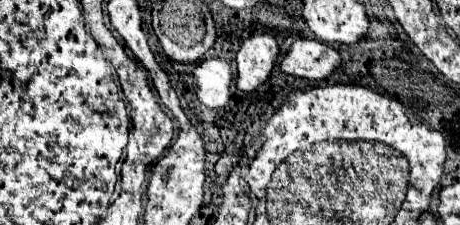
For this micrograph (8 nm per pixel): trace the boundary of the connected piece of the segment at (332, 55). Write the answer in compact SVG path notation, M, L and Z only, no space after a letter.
M297 39L285 55L281 69L303 79L327 79L341 65L341 53L317 39Z

